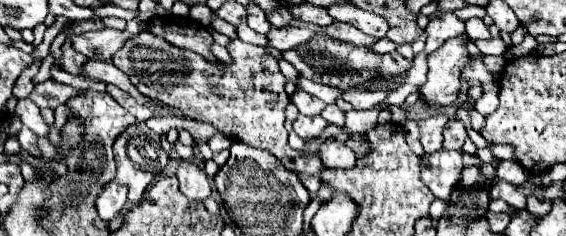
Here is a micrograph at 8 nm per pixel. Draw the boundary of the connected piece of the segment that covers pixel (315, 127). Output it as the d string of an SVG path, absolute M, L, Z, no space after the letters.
M298 115L298 119L294 121L294 131L304 137L320 137L320 133L324 131L326 121L322 119L322 115L314 115L314 117L306 117L306 115Z

